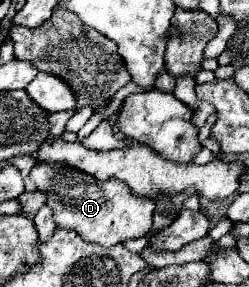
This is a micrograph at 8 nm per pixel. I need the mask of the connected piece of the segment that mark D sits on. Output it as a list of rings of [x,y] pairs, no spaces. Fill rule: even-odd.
[[[37,164],[29,176],[39,190],[47,192],[47,206],[53,210],[57,226],[75,230],[87,242],[111,248],[115,244],[123,244],[151,232],[155,200],[137,200],[137,196],[133,196],[129,192],[129,186],[121,184],[121,180],[101,182],[85,172],[61,166],[53,168],[49,164]]]

